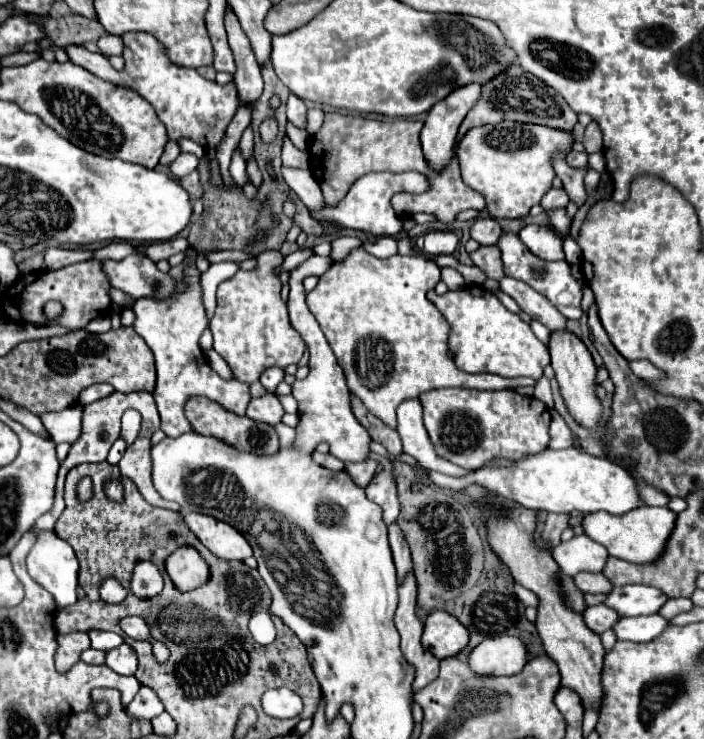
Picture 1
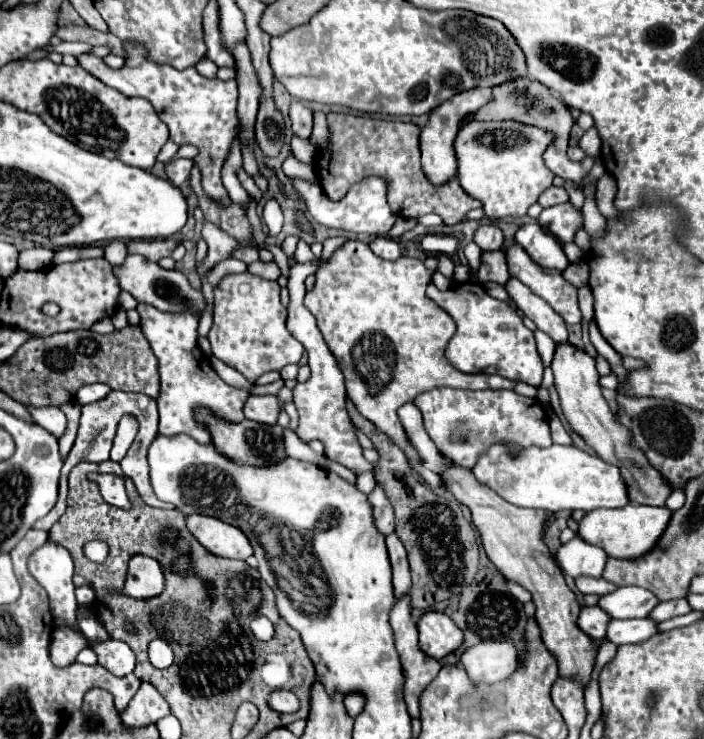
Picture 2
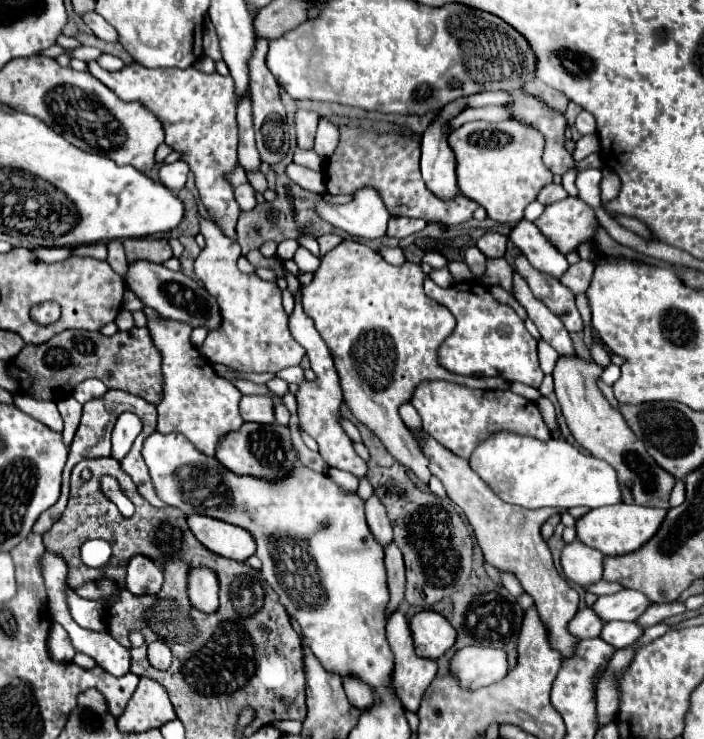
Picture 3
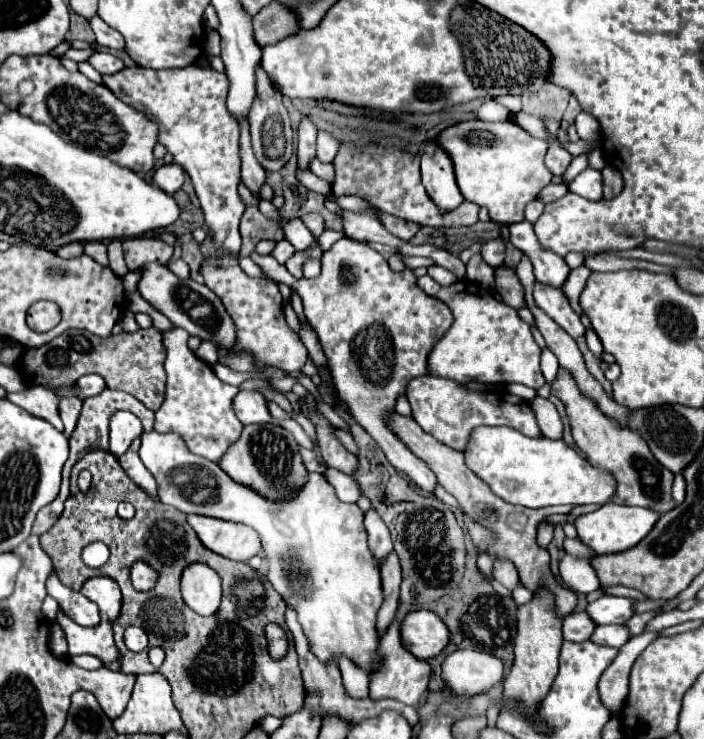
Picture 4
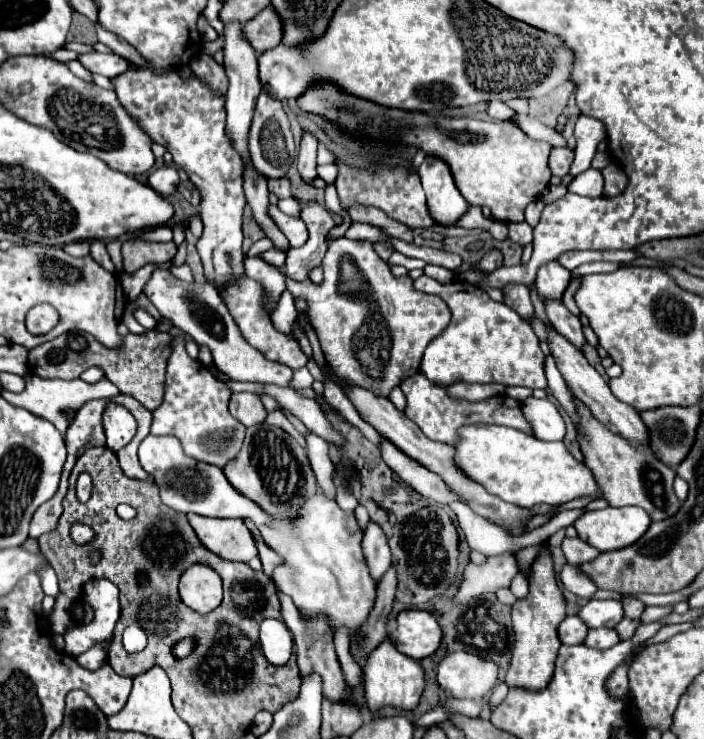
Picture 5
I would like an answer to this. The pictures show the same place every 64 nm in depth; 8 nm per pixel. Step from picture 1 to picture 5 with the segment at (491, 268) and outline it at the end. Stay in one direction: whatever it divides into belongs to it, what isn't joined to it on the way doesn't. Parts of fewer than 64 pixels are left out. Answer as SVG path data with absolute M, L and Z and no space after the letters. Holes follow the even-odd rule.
M506 284L502 288L504 292L504 304L510 306L512 310L516 310L524 320L530 320L530 316L534 314L532 302L530 302L530 292L528 286L524 284Z

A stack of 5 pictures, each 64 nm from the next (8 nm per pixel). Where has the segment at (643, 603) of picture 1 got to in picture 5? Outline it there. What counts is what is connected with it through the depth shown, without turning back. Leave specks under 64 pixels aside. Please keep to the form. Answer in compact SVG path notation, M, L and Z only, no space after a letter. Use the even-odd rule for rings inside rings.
M590 600L580 610L578 616L584 618L586 626L590 628L600 628L600 626L614 628L624 618L622 600Z

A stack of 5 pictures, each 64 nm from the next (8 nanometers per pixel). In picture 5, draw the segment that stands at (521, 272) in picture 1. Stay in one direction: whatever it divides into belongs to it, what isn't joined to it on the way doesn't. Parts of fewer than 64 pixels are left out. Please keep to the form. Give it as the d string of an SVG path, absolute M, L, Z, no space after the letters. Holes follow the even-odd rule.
M544 300L544 310L546 310L546 316L548 316L550 324L560 334L564 334L574 346L578 346L578 350L582 350L586 338L582 334L582 324L580 324L578 316L570 314L562 300L550 300L550 302Z

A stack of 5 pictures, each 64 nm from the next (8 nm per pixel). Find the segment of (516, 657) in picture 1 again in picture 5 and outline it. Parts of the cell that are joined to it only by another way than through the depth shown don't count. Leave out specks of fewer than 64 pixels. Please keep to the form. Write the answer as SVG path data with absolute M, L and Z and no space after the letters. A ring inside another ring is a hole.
M452 652L438 666L438 684L454 698L482 698L498 680L498 666L470 652Z

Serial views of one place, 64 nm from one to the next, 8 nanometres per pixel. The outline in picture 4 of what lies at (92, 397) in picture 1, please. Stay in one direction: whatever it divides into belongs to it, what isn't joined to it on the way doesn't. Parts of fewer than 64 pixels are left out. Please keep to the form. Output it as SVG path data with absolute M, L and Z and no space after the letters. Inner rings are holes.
M96 374L82 376L76 382L76 386L78 386L78 400L86 400L90 396L96 396L96 394L100 394L106 388L106 384L102 382L102 378L98 378Z

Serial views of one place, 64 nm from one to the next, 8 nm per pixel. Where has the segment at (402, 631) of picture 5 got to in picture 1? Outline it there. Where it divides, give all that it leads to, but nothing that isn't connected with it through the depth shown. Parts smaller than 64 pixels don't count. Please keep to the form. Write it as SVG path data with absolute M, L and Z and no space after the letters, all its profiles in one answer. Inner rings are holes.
M432 612L424 622L422 642L436 658L450 658L470 642L470 632L448 612Z

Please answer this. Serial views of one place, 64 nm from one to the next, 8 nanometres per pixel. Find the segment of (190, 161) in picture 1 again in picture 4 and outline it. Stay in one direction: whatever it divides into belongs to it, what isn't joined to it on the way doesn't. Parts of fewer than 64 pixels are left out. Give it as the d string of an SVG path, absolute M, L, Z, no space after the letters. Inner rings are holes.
M164 164L154 172L154 184L162 190L166 190L166 194L174 194L176 190L182 188L184 184L184 170L180 164Z

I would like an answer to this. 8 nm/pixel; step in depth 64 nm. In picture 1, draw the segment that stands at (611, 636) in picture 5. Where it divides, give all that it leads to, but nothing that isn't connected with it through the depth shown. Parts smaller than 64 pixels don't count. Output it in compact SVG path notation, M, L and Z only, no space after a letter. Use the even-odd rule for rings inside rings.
M660 614L632 616L632 618L620 618L618 626L614 626L614 632L620 640L650 642L650 640L658 638L668 626L670 626L670 620L666 620Z

